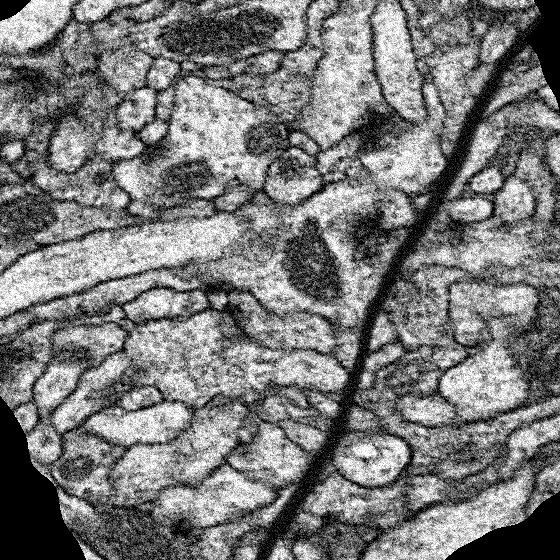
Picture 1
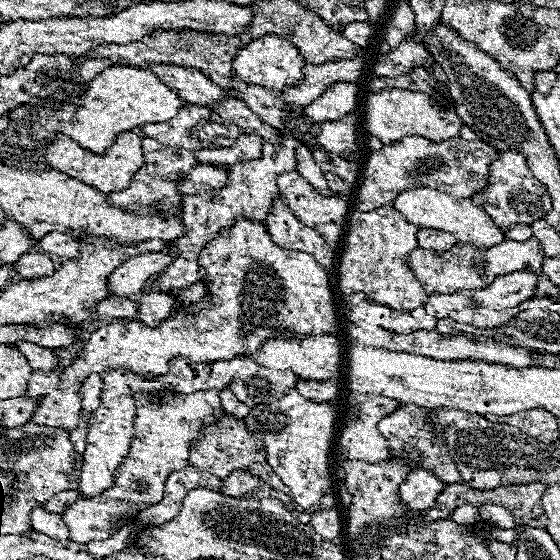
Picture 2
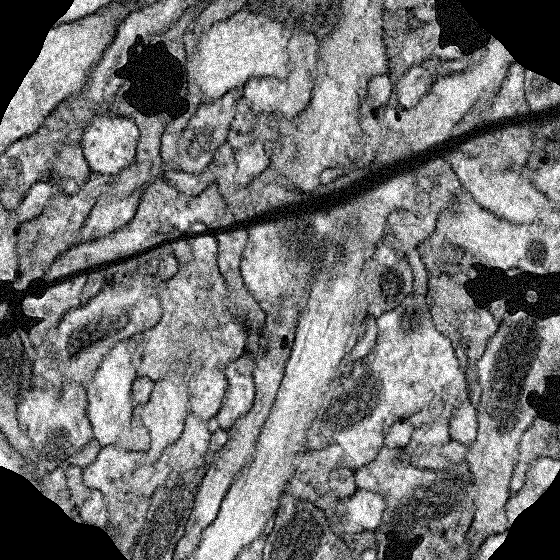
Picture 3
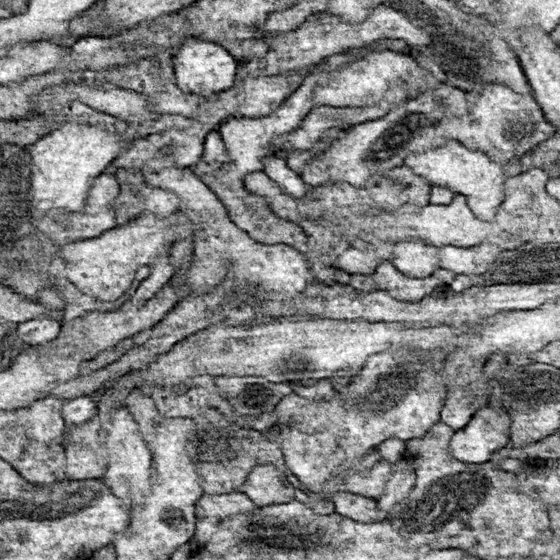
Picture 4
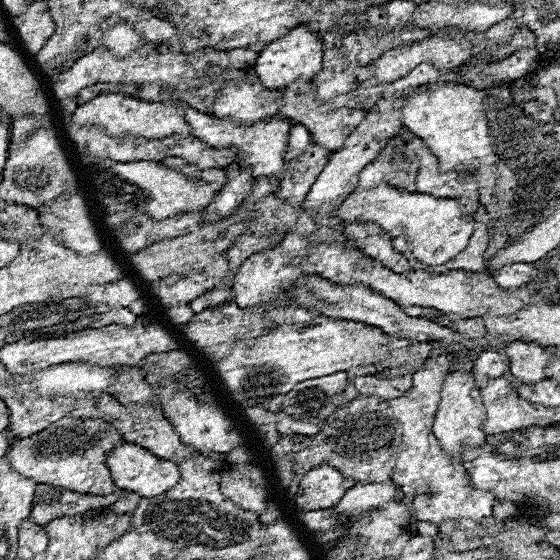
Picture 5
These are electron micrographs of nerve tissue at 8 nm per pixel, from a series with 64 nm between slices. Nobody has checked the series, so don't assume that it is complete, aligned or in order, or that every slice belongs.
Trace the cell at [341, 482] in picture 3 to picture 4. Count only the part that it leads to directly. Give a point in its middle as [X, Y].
[459, 412]

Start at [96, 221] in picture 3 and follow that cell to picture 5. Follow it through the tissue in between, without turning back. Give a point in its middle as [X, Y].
[244, 100]

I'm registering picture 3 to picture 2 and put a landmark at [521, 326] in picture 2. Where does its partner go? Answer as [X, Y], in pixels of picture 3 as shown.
[178, 495]

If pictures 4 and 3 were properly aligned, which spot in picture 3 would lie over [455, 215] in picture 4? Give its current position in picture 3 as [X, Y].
[154, 412]

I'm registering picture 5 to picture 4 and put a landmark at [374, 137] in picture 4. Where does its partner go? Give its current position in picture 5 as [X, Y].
[130, 178]

